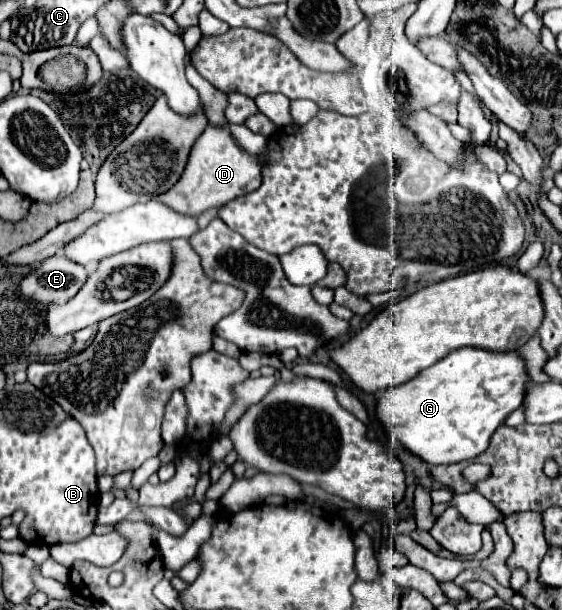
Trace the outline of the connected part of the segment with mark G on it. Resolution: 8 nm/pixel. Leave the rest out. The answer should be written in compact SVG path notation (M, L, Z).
M460 348L412 380L390 388L376 406L388 436L430 466L472 460L488 448L496 428L520 408L528 376L518 352Z

